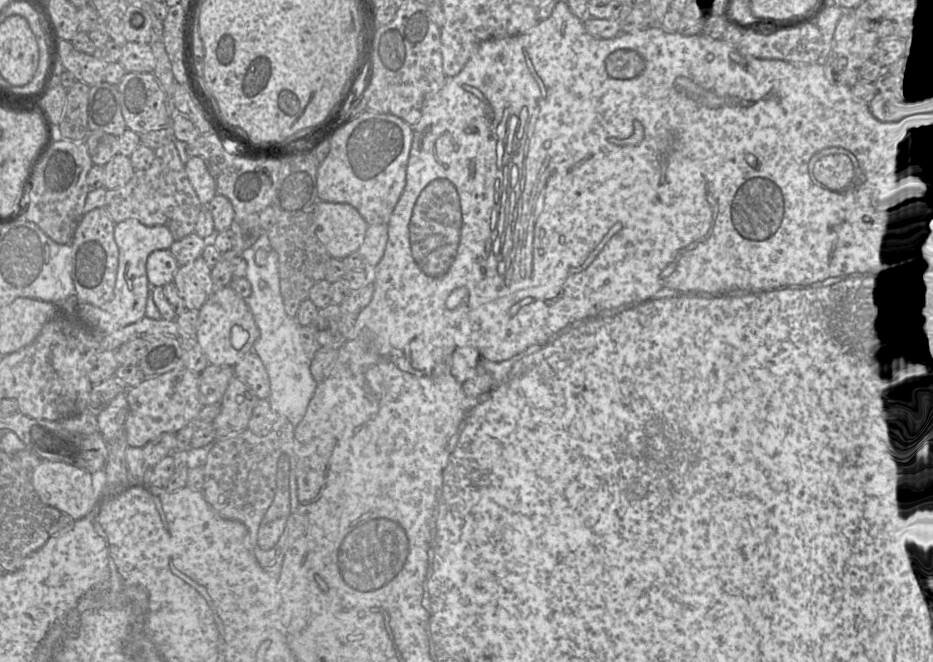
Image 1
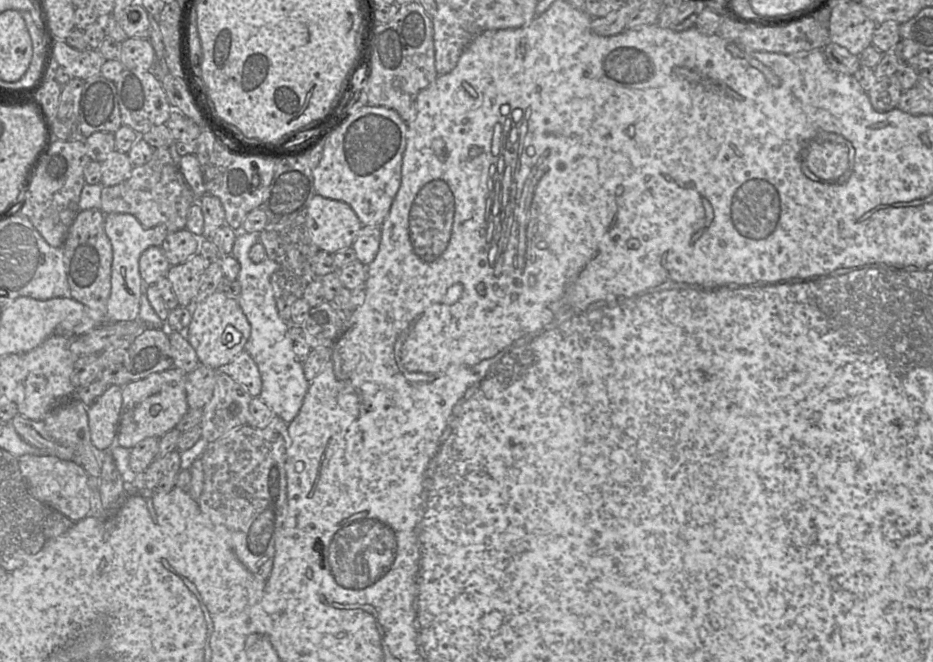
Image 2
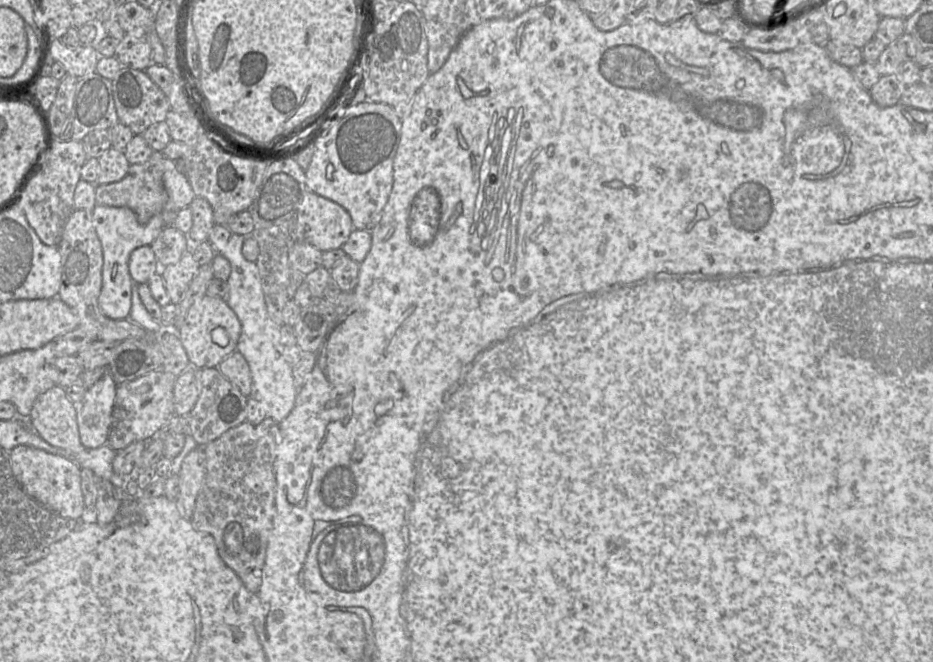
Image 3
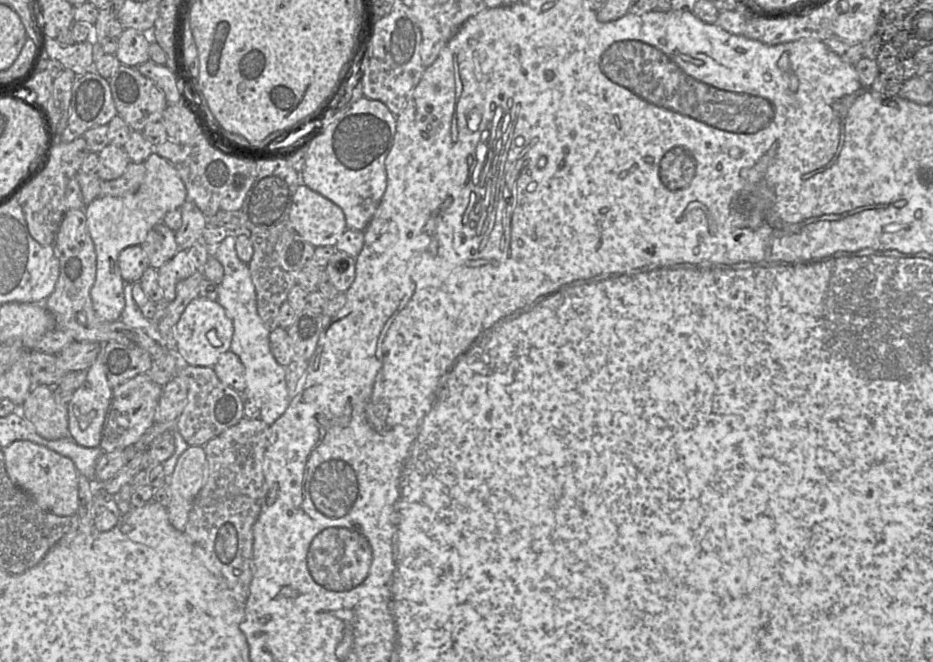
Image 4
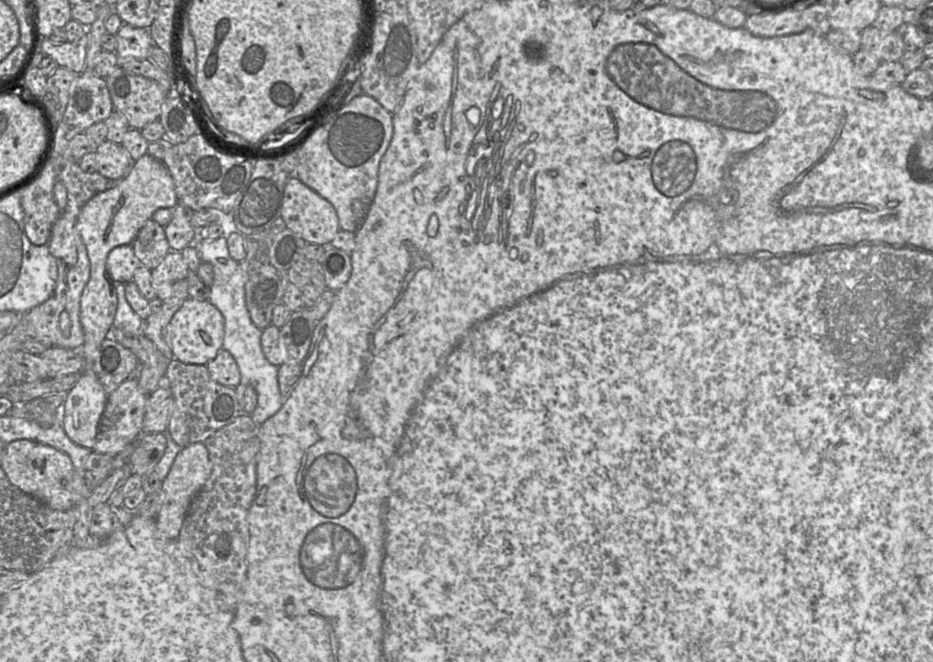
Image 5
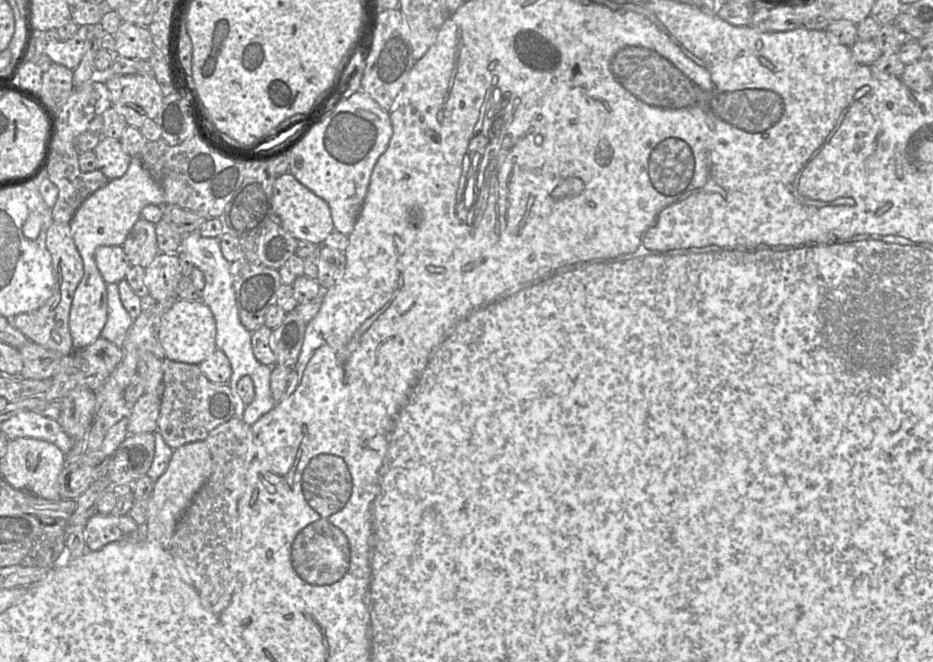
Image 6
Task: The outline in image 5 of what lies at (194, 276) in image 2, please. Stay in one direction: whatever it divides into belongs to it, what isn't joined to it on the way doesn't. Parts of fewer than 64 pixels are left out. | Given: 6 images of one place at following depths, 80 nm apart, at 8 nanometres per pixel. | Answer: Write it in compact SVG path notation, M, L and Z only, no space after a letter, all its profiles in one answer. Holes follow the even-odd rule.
M169 251L163 261L151 270L152 286L157 298L163 301L171 298L174 284L187 279L189 272L181 251Z

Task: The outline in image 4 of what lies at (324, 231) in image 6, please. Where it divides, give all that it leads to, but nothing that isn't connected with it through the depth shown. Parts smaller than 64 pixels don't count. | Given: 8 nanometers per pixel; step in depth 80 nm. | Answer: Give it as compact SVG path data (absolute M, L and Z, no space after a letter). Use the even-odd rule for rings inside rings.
M303 183L291 198L288 220L293 231L314 247L334 247L348 228L342 209Z

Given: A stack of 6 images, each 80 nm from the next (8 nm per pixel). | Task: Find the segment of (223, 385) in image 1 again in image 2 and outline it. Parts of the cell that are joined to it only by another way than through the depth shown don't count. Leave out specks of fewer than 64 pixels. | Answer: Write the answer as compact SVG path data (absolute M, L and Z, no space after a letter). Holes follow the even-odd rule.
M199 365L186 374L185 390L189 409L202 409L212 398L217 369Z

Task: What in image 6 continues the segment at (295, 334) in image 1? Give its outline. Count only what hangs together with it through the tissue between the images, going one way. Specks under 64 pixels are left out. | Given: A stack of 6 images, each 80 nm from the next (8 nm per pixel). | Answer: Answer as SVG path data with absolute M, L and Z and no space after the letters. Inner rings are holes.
M199 231L184 235L179 246L179 253L185 253L193 265L200 269L205 276L201 301L210 308L216 321L216 347L225 353L231 364L232 374L228 385L232 395L238 394L237 383L241 377L249 376L253 381L254 399L245 406L242 417L246 424L252 425L276 405L270 388L272 367L263 365L256 359L251 345L252 332L248 331L240 321L230 274L231 263L224 258L221 252L219 238L204 237L199 234Z

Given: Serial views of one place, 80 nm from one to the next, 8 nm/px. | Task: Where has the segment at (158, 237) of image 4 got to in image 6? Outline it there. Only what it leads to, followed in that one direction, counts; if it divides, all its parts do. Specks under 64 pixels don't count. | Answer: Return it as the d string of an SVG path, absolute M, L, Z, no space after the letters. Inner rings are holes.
M144 218L135 223L122 244L131 265L146 268L160 253L155 230L155 224Z

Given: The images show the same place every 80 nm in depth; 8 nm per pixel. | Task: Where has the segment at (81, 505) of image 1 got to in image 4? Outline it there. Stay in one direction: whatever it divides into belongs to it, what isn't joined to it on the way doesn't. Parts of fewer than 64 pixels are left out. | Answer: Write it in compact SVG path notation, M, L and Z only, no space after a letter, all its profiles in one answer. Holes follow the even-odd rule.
M14 441L1 449L10 479L29 494L43 510L58 516L77 514L79 473L71 459L30 441Z

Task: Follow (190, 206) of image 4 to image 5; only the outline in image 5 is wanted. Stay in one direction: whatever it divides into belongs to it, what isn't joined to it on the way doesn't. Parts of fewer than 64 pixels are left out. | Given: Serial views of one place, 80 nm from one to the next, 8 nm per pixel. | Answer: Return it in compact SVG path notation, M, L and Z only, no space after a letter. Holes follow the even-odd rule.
M182 204L172 208L172 219L164 227L170 251L182 251L196 242L197 229L191 224L192 211Z

